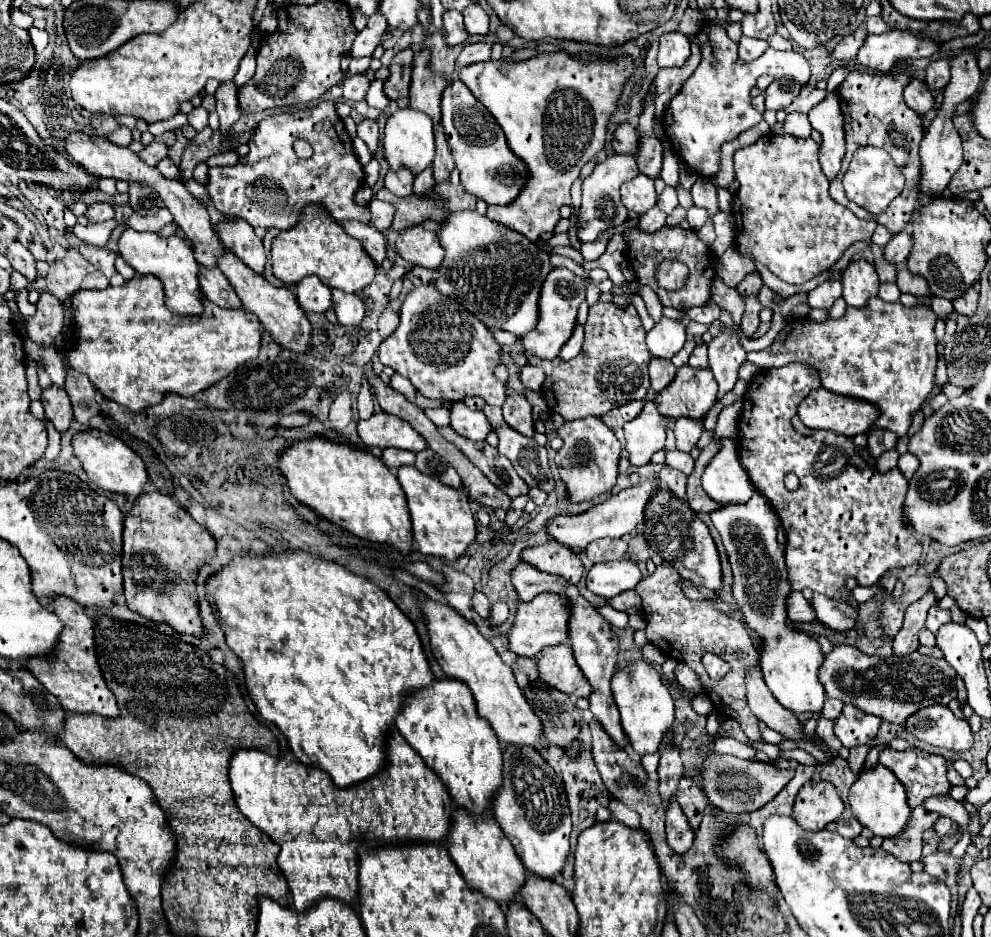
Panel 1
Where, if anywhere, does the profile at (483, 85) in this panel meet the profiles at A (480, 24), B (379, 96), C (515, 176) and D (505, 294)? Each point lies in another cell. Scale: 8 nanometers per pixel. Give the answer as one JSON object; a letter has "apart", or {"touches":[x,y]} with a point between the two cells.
{"A":"apart","B":"apart","C":{"touches":[505,139]},"D":{"touches":[510,228]}}

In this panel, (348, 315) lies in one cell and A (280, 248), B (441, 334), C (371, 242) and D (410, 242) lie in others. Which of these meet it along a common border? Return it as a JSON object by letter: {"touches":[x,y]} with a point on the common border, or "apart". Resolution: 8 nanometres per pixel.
{"A":{"touches":[344,291]},"B":"apart","C":"apart","D":"apart"}

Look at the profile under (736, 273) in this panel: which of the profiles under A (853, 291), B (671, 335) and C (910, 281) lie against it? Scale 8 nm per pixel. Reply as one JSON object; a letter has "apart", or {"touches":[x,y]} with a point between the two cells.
{"A":"apart","B":"apart","C":"apart"}

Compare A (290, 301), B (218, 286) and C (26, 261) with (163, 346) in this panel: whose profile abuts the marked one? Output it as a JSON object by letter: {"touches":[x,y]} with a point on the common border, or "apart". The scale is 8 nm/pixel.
{"A":{"touches":[255,315]},"B":{"touches":[219,305]},"C":"apart"}

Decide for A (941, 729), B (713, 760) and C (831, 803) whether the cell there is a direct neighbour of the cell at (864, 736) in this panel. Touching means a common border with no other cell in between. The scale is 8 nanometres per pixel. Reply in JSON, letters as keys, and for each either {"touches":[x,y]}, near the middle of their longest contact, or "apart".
{"A":"apart","B":"apart","C":"apart"}

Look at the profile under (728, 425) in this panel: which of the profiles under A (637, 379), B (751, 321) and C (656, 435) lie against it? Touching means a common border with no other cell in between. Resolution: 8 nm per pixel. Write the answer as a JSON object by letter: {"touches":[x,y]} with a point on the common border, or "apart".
{"A":"apart","B":"apart","C":"apart"}

